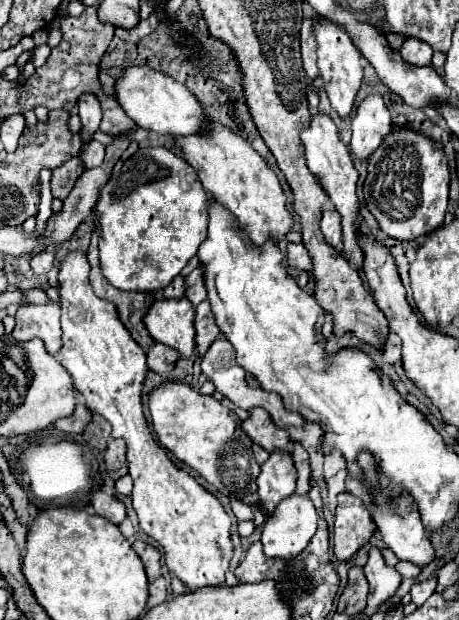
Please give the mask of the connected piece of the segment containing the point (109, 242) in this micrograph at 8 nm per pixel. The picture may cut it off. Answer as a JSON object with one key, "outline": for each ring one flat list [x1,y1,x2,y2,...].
{"outline":[[162,147,138,149,122,165,122,171,102,187,96,205,100,267,108,283,142,293,164,289,206,239,206,201,196,171,182,157]]}

